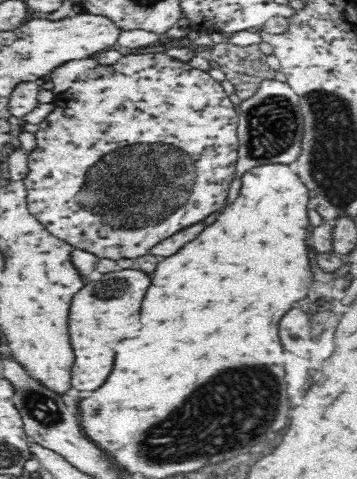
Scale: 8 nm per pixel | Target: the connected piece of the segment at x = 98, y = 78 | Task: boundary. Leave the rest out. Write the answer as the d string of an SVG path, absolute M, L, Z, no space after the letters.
M127 54L122 55L118 62L115 62L111 65L96 65L96 68L91 68L82 74L78 80L74 80L72 84L72 90L70 92L61 92L57 95L54 94L51 103L55 106L53 111L50 111L50 114L42 121L39 122L40 129L34 133L36 137L36 148L28 154L28 166L29 171L24 178L23 183L27 190L27 209L29 213L34 215L40 224L45 225L45 229L53 234L56 238L60 238L66 241L68 244L71 244L74 249L84 250L95 254L99 259L107 258L110 260L120 260L120 258L138 258L138 256L144 256L148 254L148 250L152 246L156 246L158 242L170 238L172 234L176 234L178 230L182 230L184 226L190 226L190 224L198 224L202 222L206 216L210 216L210 212L214 210L220 210L224 208L224 202L226 202L226 196L228 196L228 190L230 190L230 184L235 178L236 172L236 163L238 160L238 144L239 140L237 137L237 126L238 126L238 115L234 109L234 104L232 100L228 97L229 94L224 91L221 84L216 82L209 72L202 72L198 68L193 68L189 63L184 61L179 61L178 59L172 58L166 54Z

